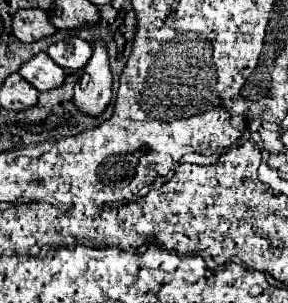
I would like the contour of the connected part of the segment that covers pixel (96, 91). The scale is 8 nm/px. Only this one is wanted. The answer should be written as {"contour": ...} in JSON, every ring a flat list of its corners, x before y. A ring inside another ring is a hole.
{"contour":[[104,42,92,44,94,54,90,62,80,70,80,80,74,88,74,104,78,112,86,116,100,116,112,98,112,74,108,66,108,54]]}

